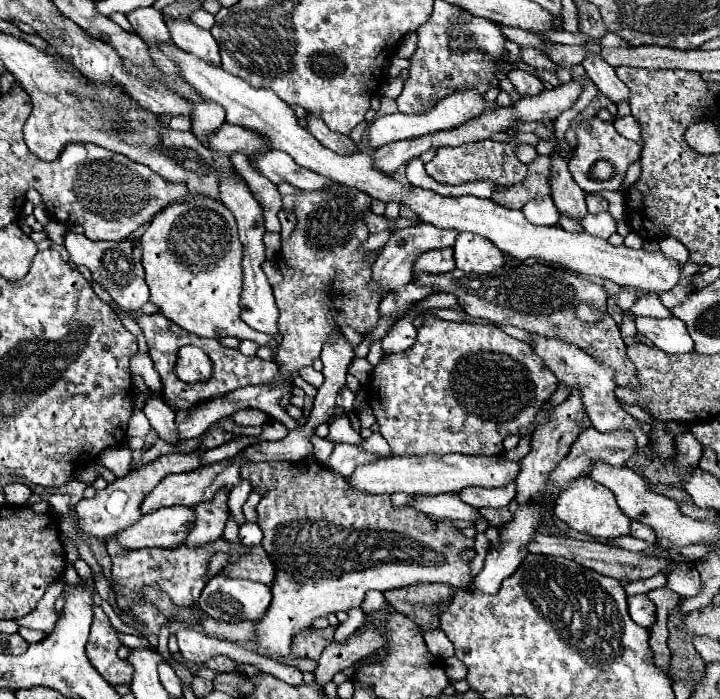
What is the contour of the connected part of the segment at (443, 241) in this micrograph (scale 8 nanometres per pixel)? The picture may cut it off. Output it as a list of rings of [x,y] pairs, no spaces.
[[[420,222],[418,226],[410,226],[410,228],[404,228],[404,230],[396,230],[390,240],[386,242],[386,246],[382,248],[380,256],[376,258],[376,262],[372,264],[372,282],[370,286],[380,286],[384,294],[390,294],[390,292],[396,292],[400,288],[404,288],[410,280],[412,280],[412,266],[416,262],[416,258],[428,250],[436,250],[436,248],[446,248],[446,246],[452,246],[454,238],[456,238],[458,232],[454,230],[442,230],[442,228],[436,228],[436,226],[428,226],[424,222]]]

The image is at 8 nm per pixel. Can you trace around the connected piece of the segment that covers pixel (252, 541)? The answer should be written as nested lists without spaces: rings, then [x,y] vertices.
[[[246,522],[240,526],[240,542],[244,546],[258,546],[262,542],[262,530],[258,524]]]

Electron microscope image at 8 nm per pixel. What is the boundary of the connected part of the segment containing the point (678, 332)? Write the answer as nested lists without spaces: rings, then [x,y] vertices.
[[[640,316],[636,318],[636,330],[648,340],[652,340],[652,344],[666,354],[686,354],[694,348],[686,324],[676,316],[664,320]]]

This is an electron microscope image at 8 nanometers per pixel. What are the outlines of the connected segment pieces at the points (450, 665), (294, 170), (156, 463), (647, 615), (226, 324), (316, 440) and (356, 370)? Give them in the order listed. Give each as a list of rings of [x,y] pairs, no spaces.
[[[452,656],[452,658],[446,660],[446,674],[452,682],[454,680],[464,680],[466,678],[466,666],[456,656]]]
[[[270,150],[268,154],[256,158],[252,162],[252,166],[254,166],[254,170],[264,174],[274,184],[288,182],[288,184],[292,184],[300,190],[308,190],[308,192],[322,190],[330,184],[328,178],[324,178],[312,170],[304,170],[292,158],[288,158],[288,154],[276,152],[276,150]]]
[[[194,452],[194,454],[164,454],[158,456],[156,460],[144,464],[138,470],[132,470],[128,476],[117,478],[113,483],[109,484],[105,489],[99,490],[94,498],[82,498],[76,504],[76,516],[78,516],[78,528],[88,534],[94,540],[104,540],[128,526],[132,526],[134,522],[138,522],[138,518],[142,516],[140,512],[140,502],[144,502],[146,494],[150,494],[150,490],[154,490],[160,482],[160,478],[168,476],[168,474],[178,474],[178,472],[192,472],[196,468],[200,468],[200,460],[204,452]]]
[[[646,594],[628,596],[628,606],[630,606],[630,616],[632,616],[632,620],[634,620],[638,626],[650,628],[650,626],[654,624],[656,606],[654,606],[654,602],[652,602]]]
[[[196,196],[192,202],[172,204],[156,214],[150,222],[150,228],[140,238],[142,246],[142,264],[146,270],[146,284],[150,286],[150,304],[158,306],[158,312],[180,328],[204,336],[204,338],[222,338],[234,336],[238,340],[254,340],[264,346],[272,342],[272,336],[260,334],[248,328],[240,320],[240,290],[242,290],[242,246],[238,240],[236,220],[232,212],[218,200],[208,196]]]
[[[313,434],[310,439],[315,449],[314,456],[320,462],[325,463],[333,451],[334,444],[316,434]]]
[[[354,358],[350,368],[348,368],[348,374],[352,374],[356,380],[360,380],[362,384],[368,382],[370,378],[370,372],[372,372],[372,364],[366,360],[366,358]]]

